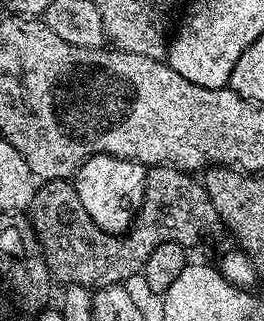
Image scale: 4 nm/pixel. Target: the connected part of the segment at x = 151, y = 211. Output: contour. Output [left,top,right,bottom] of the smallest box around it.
[27,166,221,288]

